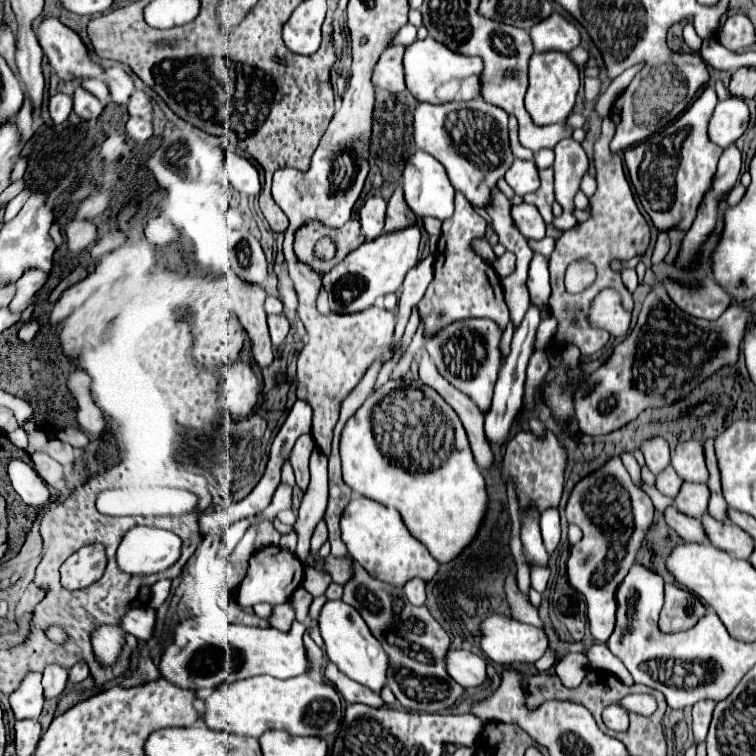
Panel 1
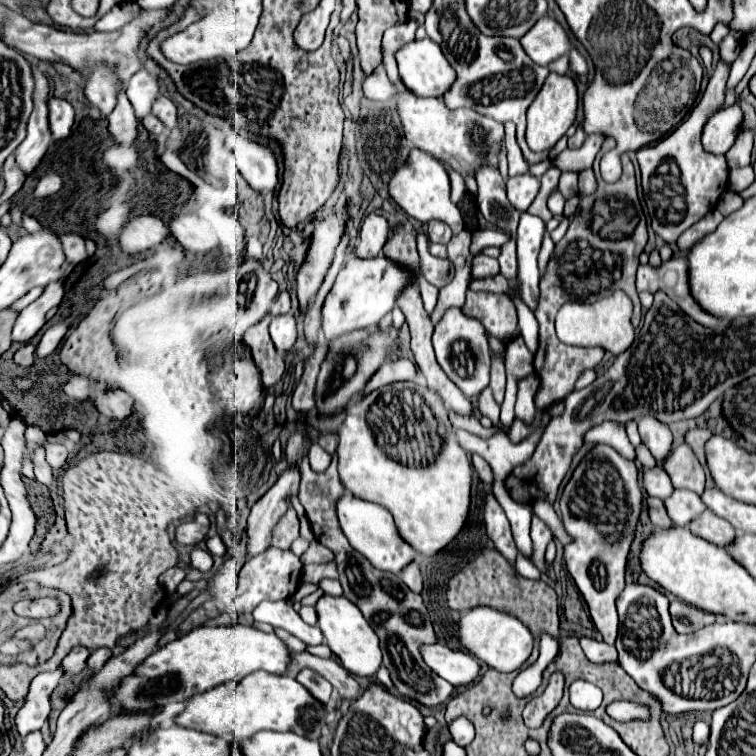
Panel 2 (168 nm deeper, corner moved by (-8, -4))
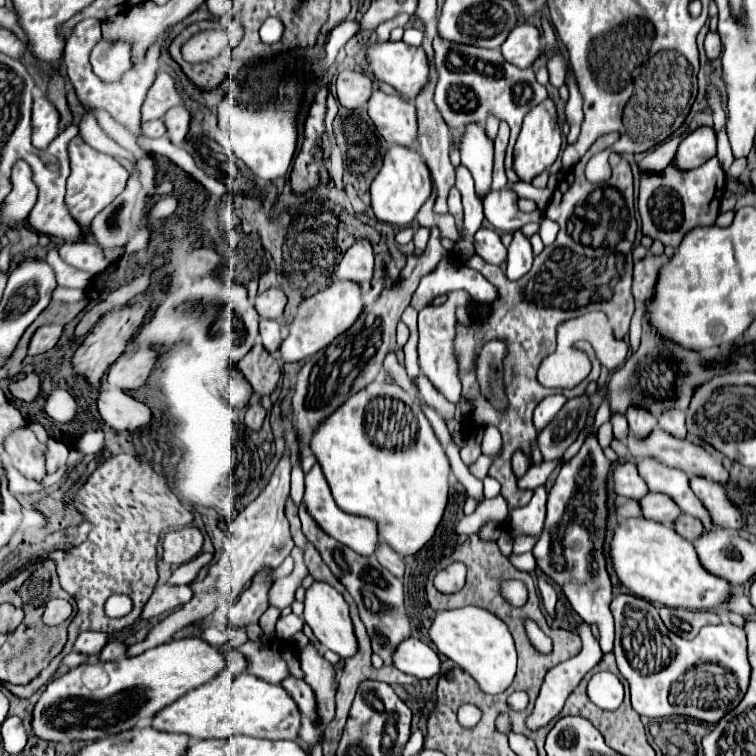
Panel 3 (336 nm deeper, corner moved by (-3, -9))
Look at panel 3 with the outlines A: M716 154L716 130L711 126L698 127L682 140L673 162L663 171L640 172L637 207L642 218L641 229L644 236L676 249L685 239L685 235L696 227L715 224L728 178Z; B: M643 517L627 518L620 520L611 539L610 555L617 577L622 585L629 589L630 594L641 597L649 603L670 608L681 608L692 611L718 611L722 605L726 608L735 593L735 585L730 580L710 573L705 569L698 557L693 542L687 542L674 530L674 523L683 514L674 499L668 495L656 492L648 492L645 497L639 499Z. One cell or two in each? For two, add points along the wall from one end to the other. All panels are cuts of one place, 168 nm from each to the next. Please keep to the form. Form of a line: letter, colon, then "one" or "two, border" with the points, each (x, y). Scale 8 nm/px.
A: two, border (715, 158), (710, 158), (687, 170), (683, 170), (672, 163)
B: two, border (643, 516), (667, 526), (672, 526)

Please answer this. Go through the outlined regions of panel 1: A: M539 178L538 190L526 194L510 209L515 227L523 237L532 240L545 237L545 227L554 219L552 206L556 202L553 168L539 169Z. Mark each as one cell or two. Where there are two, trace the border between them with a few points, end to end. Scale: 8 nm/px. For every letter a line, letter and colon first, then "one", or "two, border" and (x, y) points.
A: two, border (521, 200), (535, 207), (545, 225)

